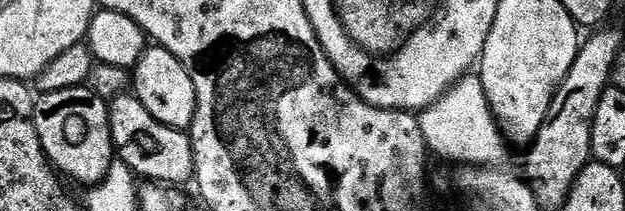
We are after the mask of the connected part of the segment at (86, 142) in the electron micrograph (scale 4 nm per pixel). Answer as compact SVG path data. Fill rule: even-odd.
M83 86L39 95L34 106L34 125L47 161L63 177L66 175L68 179L75 180L78 184L93 186L104 179L111 164L115 163L116 153L112 142L112 134L110 133L109 107L107 101L101 100L96 94L92 94L90 88Z

